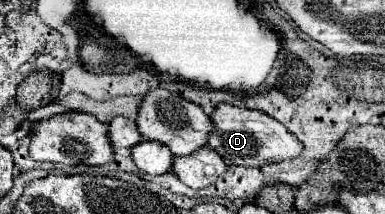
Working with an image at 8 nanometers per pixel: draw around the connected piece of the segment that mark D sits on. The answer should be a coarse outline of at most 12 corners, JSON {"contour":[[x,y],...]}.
{"contour":[[218,104],[208,146],[228,164],[262,166],[302,152],[264,112]]}

